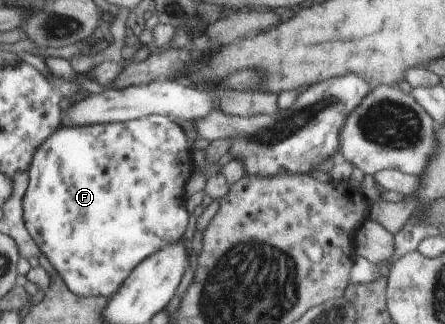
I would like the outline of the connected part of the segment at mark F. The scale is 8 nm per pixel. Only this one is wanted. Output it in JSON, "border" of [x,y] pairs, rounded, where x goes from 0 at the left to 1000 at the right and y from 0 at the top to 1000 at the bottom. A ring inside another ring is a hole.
{"border":[[[339,352],[306,370],[279,377],[229,380],[200,386],[198,392],[139,395],[128,398],[76,475],[76,491],[65,522],[65,571],[49,620],[54,645],[54,682],[67,725],[85,750],[97,784],[121,815],[135,855],[153,877],[171,910],[189,917],[229,914],[245,917],[261,904],[270,883],[285,867],[288,846],[303,830],[330,787],[357,772],[360,762],[396,747],[422,688],[422,664],[413,645],[413,565],[436,528],[427,466],[422,466],[422,435],[409,410],[409,398],[396,386],[396,373],[382,370],[378,358]]]}

